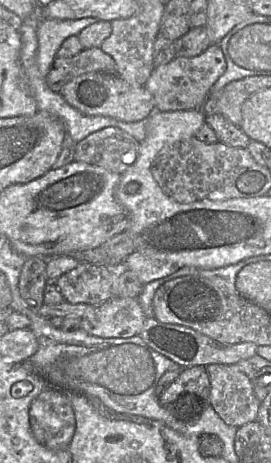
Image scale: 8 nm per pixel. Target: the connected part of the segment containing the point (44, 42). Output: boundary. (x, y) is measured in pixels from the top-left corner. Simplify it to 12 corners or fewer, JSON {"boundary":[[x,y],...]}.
{"boundary":[[41,19],[37,64],[46,77],[68,37],[99,21]]}

